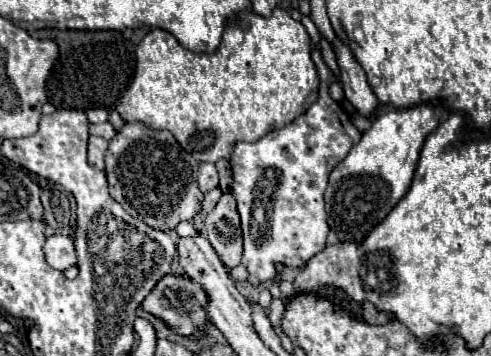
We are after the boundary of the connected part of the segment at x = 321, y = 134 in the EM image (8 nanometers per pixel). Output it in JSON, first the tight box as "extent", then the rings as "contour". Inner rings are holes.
{"extent":[229,45,363,285],"contour":[[[313,45],[311,57],[321,79],[319,99],[295,121],[269,131],[259,141],[235,143],[229,159],[235,181],[231,195],[237,199],[245,241],[241,265],[249,273],[249,285],[273,281],[273,277],[277,277],[277,263],[305,267],[309,259],[325,247],[329,235],[323,201],[327,179],[333,167],[345,159],[349,149],[359,143],[363,135],[329,95],[329,85],[335,81],[335,73],[325,65],[319,45]]]}

